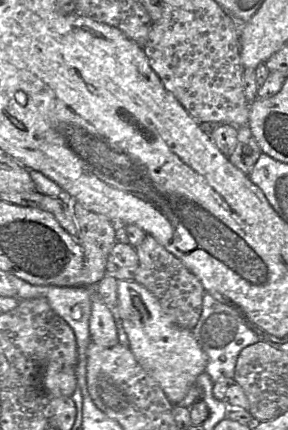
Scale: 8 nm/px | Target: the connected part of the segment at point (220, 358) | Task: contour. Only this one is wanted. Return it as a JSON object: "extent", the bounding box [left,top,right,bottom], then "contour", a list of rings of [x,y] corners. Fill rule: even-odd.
{"extent":[192,292,260,383],"contour":[[[207,292],[203,296],[201,315],[192,329],[192,334],[207,356],[205,372],[213,383],[223,378],[233,379],[236,360],[241,350],[260,341],[258,335],[242,321],[236,310],[217,301]]]}

